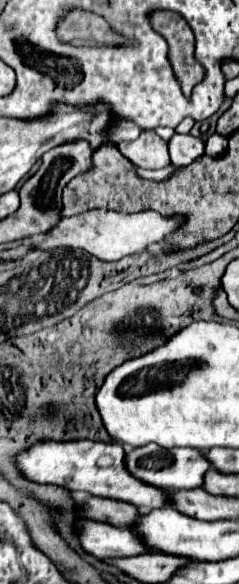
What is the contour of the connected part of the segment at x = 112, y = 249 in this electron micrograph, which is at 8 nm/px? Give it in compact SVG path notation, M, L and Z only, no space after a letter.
M90 209L80 215L62 219L50 233L44 243L36 243L34 249L50 249L50 247L68 247L68 249L84 249L86 253L102 259L102 261L118 261L126 255L140 253L154 243L160 243L164 235L172 235L184 219L180 215L164 217L156 215L156 211L140 211L134 215L124 215L120 211L106 209Z

